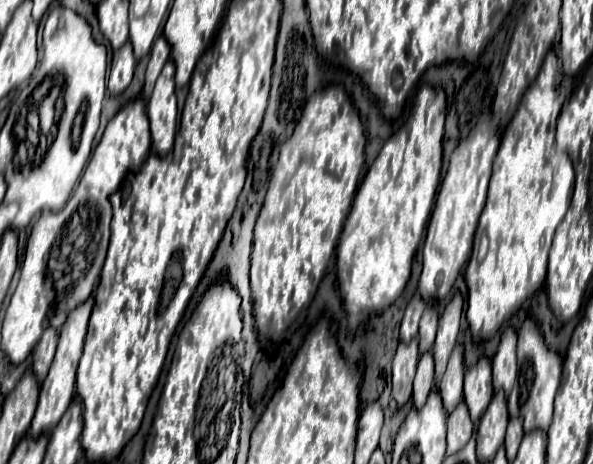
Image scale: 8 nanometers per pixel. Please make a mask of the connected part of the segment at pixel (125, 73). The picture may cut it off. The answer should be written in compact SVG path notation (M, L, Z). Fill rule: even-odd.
M127 41L121 49L113 53L111 61L111 73L107 81L107 89L111 95L119 95L125 91L125 87L133 79L133 69L135 69L135 57L133 57L133 47Z

